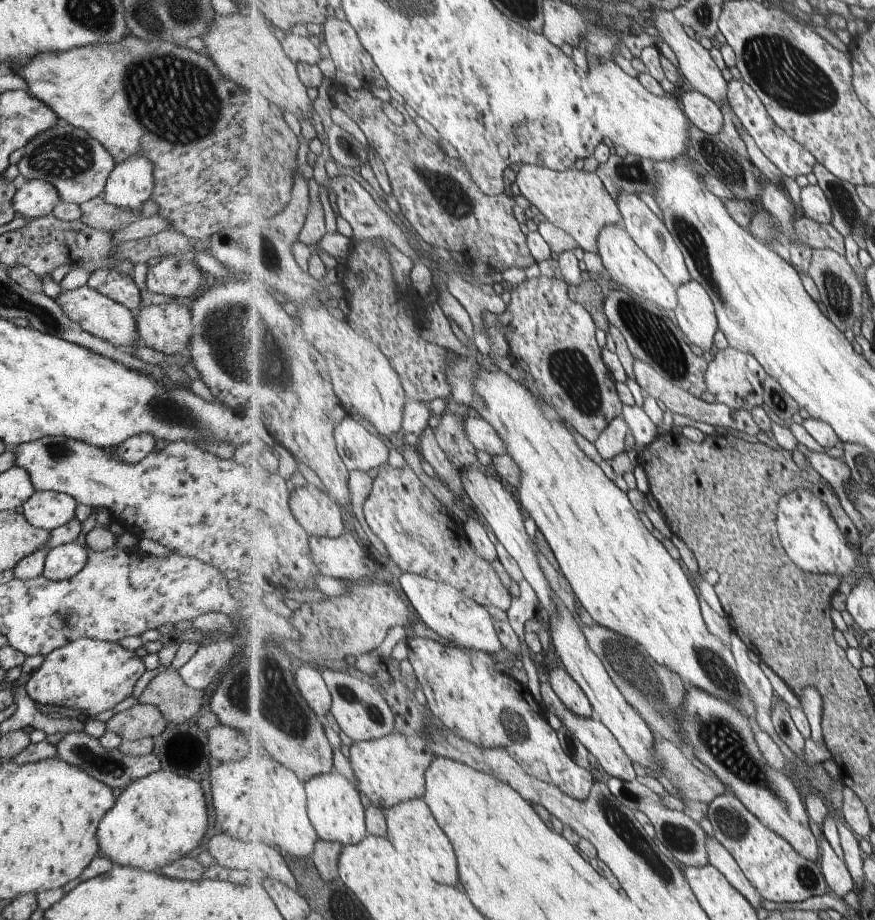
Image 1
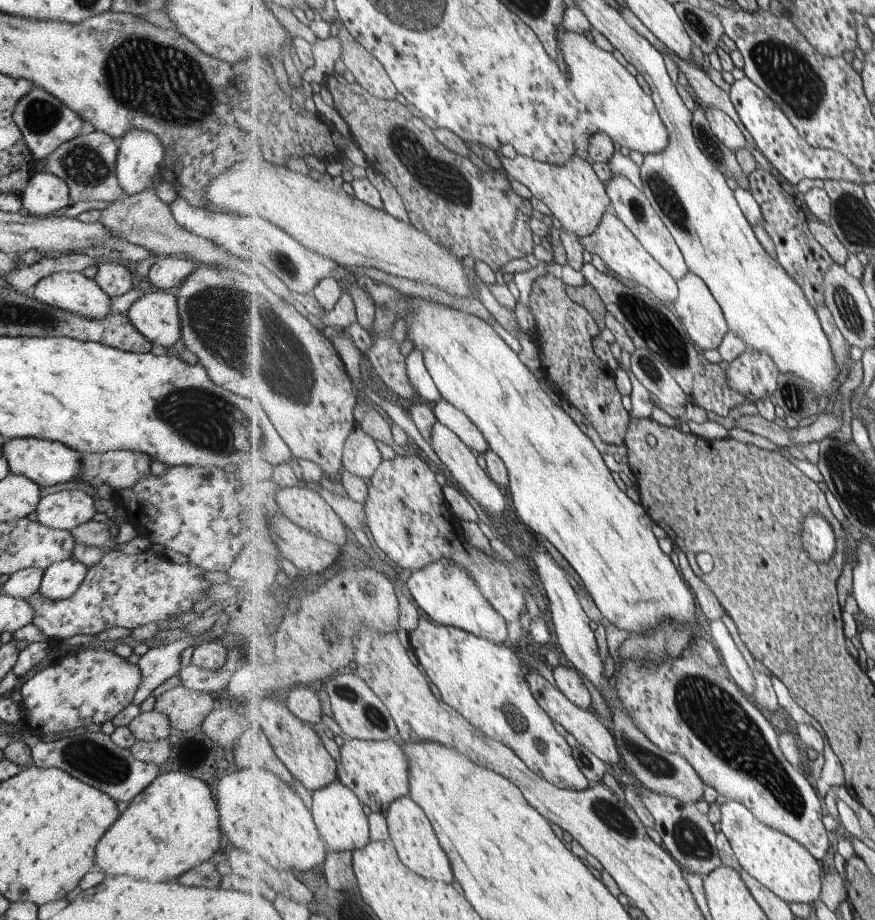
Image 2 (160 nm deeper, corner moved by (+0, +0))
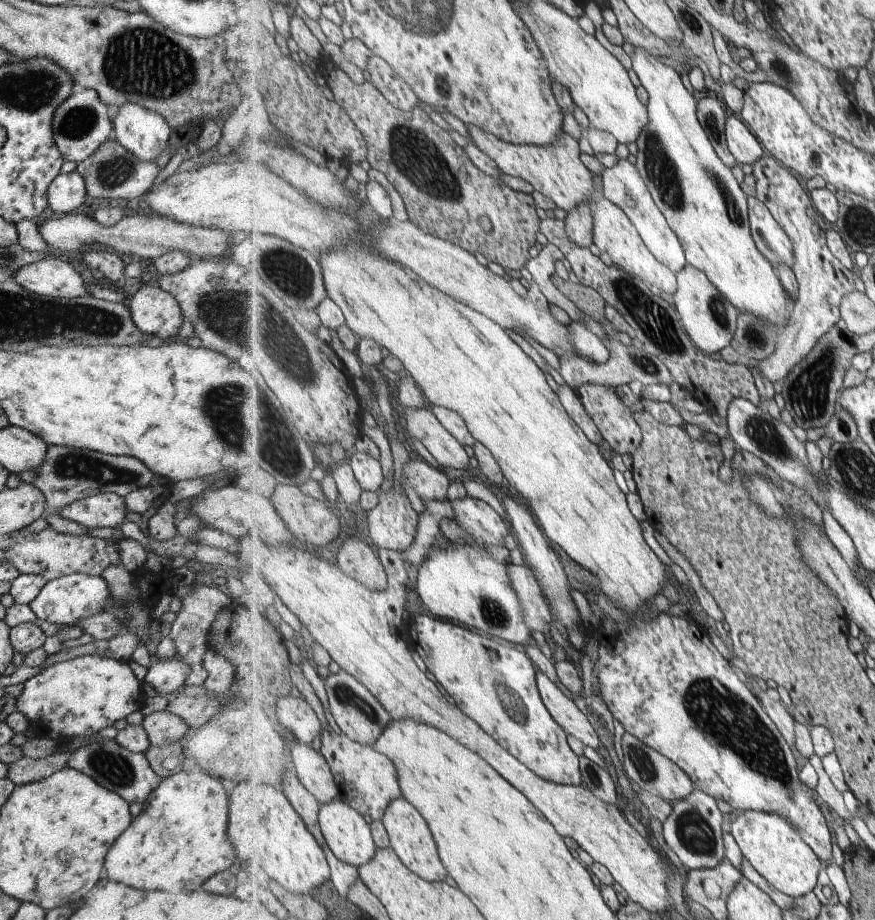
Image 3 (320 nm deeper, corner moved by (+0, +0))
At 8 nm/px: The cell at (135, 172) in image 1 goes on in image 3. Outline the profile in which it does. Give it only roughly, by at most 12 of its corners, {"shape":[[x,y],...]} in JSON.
{"shape":[[124,102],[111,111],[116,141],[155,160],[170,126],[154,110]]}

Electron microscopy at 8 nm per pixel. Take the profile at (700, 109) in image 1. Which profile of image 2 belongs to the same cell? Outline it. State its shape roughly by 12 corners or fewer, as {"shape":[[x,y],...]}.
{"shape":[[705,107],[714,133],[735,152],[749,147],[738,122]]}

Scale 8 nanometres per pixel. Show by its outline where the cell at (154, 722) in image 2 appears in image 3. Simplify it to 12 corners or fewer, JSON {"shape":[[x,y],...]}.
{"shape":[[166,710],[141,722],[151,745],[180,741],[188,726]]}

